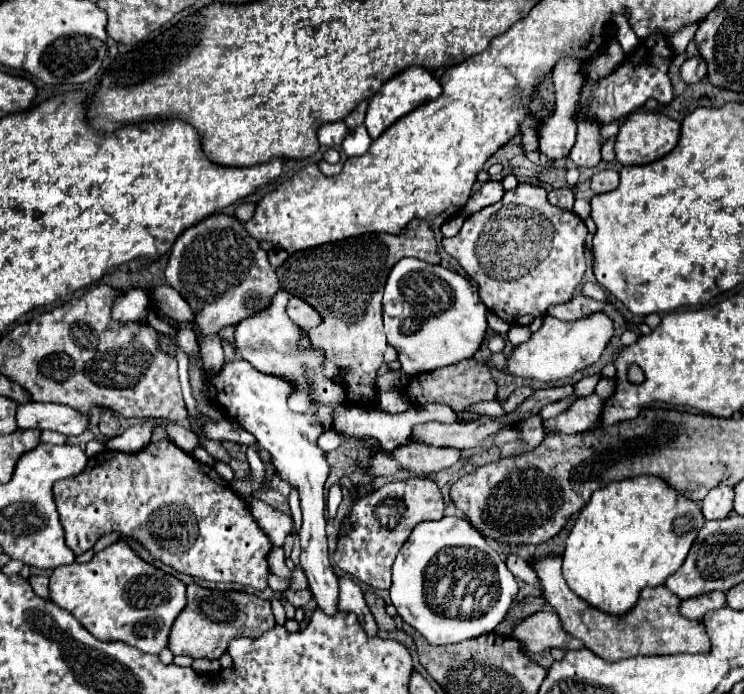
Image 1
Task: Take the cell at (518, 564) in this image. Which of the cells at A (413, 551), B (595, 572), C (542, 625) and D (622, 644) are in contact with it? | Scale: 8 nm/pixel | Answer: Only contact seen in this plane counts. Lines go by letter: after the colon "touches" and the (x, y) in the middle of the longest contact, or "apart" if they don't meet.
A: touches (509, 569)
B: apart
C: apart
D: touches (536, 575)

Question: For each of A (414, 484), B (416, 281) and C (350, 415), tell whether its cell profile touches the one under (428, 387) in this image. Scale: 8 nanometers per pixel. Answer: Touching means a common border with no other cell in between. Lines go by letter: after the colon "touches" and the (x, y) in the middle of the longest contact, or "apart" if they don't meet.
A: apart
B: touches (442, 367)
C: touches (437, 401)

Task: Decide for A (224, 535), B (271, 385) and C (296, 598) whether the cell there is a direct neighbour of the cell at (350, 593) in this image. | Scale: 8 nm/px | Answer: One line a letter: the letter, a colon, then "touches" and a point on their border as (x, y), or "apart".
A: apart
B: touches (337, 594)
C: apart

